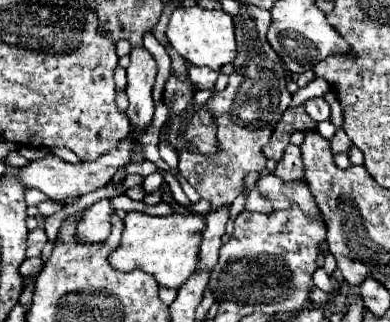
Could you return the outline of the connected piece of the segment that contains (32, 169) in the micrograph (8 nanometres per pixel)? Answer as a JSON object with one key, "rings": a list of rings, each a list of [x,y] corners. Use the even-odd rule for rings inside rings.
{"rings":[[[128,137],[128,139],[120,141],[112,151],[104,153],[102,157],[98,157],[96,161],[80,161],[76,165],[66,163],[64,159],[60,159],[60,157],[56,157],[52,153],[52,155],[46,155],[42,159],[30,161],[24,167],[20,167],[20,181],[26,187],[40,189],[52,201],[66,199],[66,197],[74,197],[74,195],[84,195],[84,193],[90,193],[90,191],[94,191],[98,187],[104,187],[114,177],[114,173],[118,171],[118,167],[128,165],[132,161],[130,155],[132,155],[134,149],[136,149],[136,141],[134,141],[134,137]]]}

